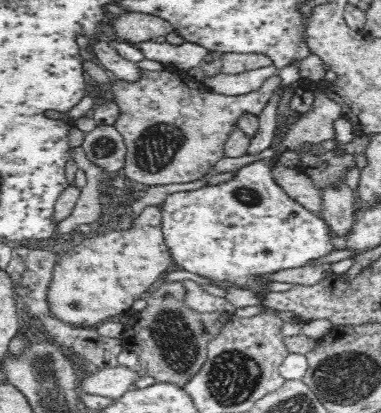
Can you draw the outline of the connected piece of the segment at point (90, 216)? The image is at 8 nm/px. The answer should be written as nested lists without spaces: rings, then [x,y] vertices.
[[[81,146],[70,148],[69,151],[79,169],[85,172],[87,185],[77,192],[71,214],[57,225],[56,232],[59,233],[68,233],[78,225],[95,226],[105,222],[106,219],[109,220],[109,216],[102,215],[100,208],[99,185],[103,175],[102,168],[86,158]]]

